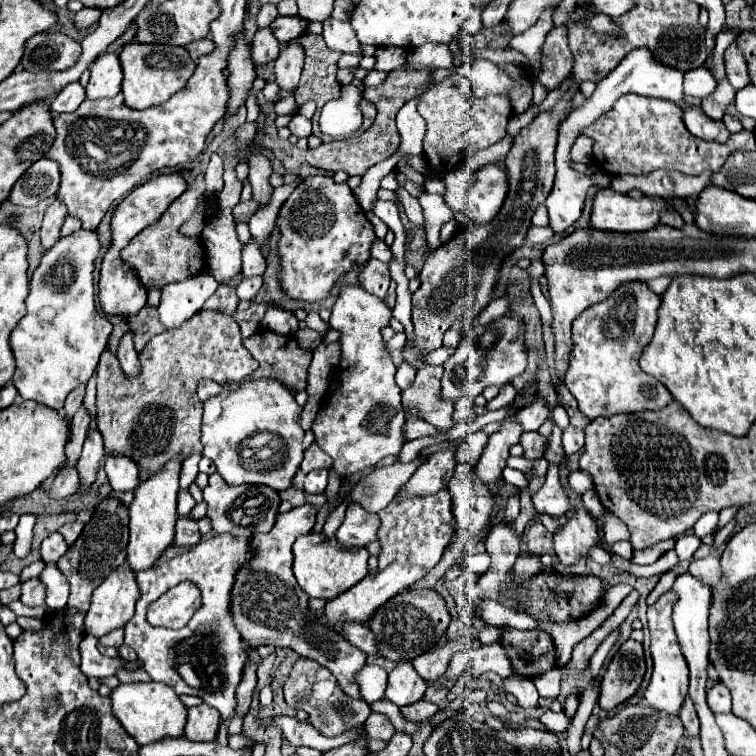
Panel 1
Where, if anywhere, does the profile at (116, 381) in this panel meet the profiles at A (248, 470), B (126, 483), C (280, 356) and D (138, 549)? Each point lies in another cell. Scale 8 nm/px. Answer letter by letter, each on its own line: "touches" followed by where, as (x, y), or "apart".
A: touches (200, 429)
B: touches (124, 456)
C: touches (250, 356)
D: touches (165, 464)

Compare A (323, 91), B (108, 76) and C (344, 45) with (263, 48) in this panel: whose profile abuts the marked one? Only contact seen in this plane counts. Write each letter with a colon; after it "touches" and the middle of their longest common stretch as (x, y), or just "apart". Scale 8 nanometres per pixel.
A: apart
B: apart
C: apart

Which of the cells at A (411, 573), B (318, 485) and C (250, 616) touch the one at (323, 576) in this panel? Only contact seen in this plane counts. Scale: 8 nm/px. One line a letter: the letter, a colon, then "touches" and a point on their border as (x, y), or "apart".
A: touches (348, 589)
B: apart
C: touches (292, 563)

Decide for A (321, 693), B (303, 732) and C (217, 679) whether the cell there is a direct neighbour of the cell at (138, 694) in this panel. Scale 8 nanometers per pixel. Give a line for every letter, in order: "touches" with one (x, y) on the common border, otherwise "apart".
A: apart
B: apart
C: touches (168, 686)

